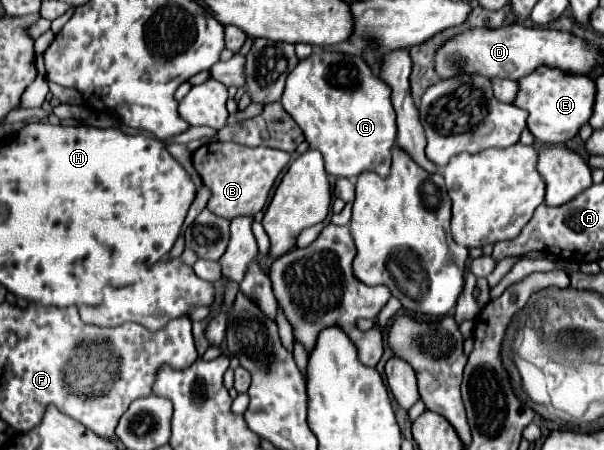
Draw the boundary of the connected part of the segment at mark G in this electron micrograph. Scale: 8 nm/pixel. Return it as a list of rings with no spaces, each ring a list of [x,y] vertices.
[[[314,49],[314,53],[308,59],[302,59],[288,75],[282,105],[294,117],[294,121],[298,121],[310,149],[318,149],[322,153],[328,175],[350,179],[364,171],[374,171],[380,177],[388,177],[390,151],[396,141],[396,113],[390,99],[390,87],[380,81],[380,77],[362,57]]]

